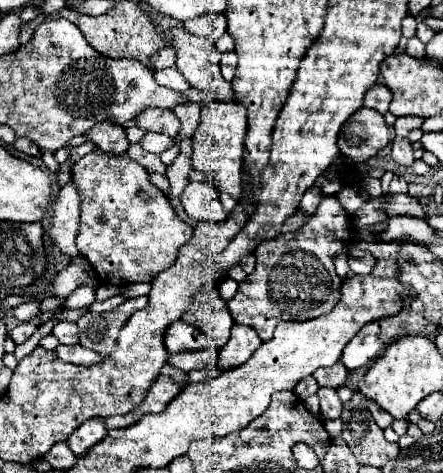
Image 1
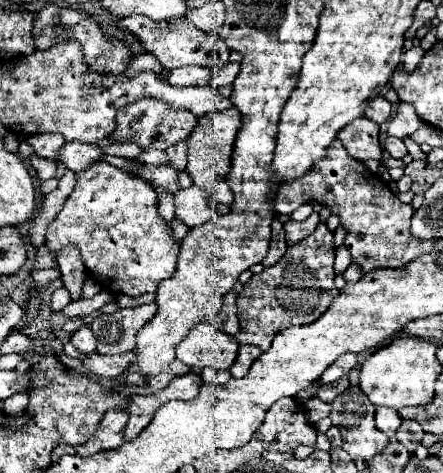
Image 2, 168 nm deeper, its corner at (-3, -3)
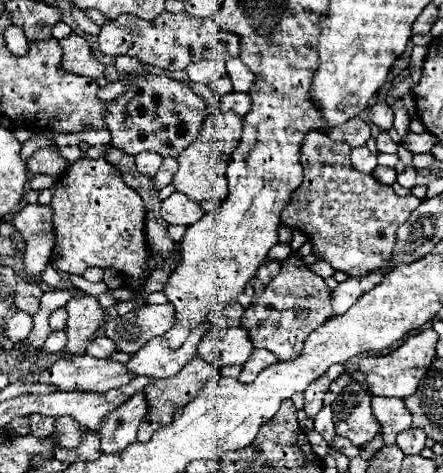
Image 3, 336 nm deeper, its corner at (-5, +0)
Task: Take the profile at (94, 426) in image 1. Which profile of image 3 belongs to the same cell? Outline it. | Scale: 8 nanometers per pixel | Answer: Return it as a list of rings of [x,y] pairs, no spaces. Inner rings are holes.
[[[143,392],[111,410],[103,418],[103,424],[97,430],[101,438],[101,452],[113,454],[133,444],[137,440],[137,426],[145,418],[145,414],[147,414],[147,402]]]

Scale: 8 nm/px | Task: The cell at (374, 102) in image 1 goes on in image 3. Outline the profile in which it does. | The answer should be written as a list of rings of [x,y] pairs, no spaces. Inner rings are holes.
[[[377,102],[369,110],[369,120],[381,130],[389,130],[393,126],[393,110],[387,102]]]

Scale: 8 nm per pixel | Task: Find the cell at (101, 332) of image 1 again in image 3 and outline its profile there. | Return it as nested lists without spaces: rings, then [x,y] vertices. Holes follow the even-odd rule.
[[[171,304],[139,306],[137,310],[111,318],[103,324],[103,334],[111,338],[117,350],[135,354],[147,340],[161,336],[175,322]]]

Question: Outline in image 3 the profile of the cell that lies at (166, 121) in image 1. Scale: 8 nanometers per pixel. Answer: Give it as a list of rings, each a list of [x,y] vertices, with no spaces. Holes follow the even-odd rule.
[[[159,74],[159,76],[137,78],[135,84],[127,92],[123,92],[121,96],[117,96],[115,100],[111,100],[107,104],[107,130],[111,132],[111,144],[115,148],[123,150],[125,154],[135,156],[143,150],[151,150],[161,156],[179,156],[181,150],[187,144],[191,144],[195,140],[195,136],[199,134],[199,128],[201,128],[205,116],[207,116],[207,112],[205,112],[203,98],[193,94],[183,82],[173,80],[165,74]]]

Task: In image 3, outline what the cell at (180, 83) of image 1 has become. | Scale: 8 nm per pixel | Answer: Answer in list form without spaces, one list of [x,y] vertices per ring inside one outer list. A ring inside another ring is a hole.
[[[201,60],[189,64],[185,70],[187,80],[191,82],[201,82],[201,84],[211,84],[219,76],[225,74],[225,62],[223,60]]]

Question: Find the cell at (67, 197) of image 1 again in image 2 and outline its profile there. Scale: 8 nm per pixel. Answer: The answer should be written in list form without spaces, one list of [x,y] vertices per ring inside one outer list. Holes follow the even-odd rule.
[[[67,247],[65,251],[61,251],[57,255],[57,265],[59,265],[59,271],[63,275],[61,277],[63,287],[69,291],[71,301],[81,299],[81,289],[83,289],[83,281],[87,279],[87,271],[85,271],[85,265],[83,265],[77,249]]]

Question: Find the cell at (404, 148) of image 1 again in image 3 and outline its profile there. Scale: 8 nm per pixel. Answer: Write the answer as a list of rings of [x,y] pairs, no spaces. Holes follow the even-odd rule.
[[[381,132],[381,134],[377,136],[377,148],[379,148],[379,152],[385,152],[385,154],[397,154],[399,144],[393,142],[387,132]]]

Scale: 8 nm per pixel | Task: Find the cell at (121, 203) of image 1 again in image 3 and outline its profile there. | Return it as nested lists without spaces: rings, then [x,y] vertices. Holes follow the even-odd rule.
[[[81,158],[71,162],[65,176],[57,180],[51,200],[55,210],[53,266],[83,274],[89,266],[115,268],[127,278],[147,278],[149,246],[145,234],[145,204],[139,194],[125,184],[121,172],[105,158]]]

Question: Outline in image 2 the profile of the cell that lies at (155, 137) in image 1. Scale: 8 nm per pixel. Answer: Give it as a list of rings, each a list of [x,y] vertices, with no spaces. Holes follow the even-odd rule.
[[[145,149],[145,151],[141,151],[137,161],[143,163],[143,165],[161,167],[161,165],[167,165],[167,153],[165,151],[157,151],[157,149]]]

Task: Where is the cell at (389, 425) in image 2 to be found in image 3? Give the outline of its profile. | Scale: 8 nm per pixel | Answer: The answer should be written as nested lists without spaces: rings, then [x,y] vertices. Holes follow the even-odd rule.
[[[373,398],[373,412],[381,424],[385,444],[395,444],[395,436],[411,426],[411,414],[403,406],[403,400],[379,400]]]

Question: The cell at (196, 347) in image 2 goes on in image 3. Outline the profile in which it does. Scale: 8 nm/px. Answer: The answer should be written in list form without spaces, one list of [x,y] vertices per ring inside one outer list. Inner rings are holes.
[[[213,328],[205,332],[201,342],[197,344],[197,356],[213,364],[215,368],[245,364],[251,352],[251,340],[247,340],[247,332],[243,332],[241,328]]]

